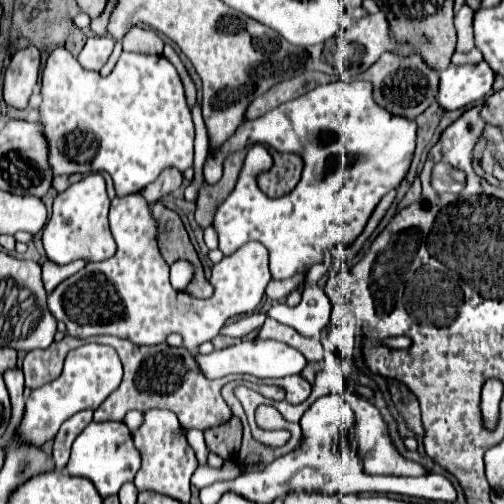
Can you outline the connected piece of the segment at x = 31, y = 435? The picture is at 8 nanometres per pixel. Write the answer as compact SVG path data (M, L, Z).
M85 344L81 348L71 350L65 358L63 374L57 380L33 390L31 396L27 398L25 418L23 418L23 424L19 426L19 436L27 442L45 444L47 440L55 438L61 424L73 414L87 408L91 410L99 408L103 400L113 390L117 390L117 386L121 384L121 376L123 376L123 368L117 352L111 346Z

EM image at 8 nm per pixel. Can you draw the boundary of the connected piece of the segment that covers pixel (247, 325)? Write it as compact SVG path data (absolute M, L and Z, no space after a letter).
M251 314L251 316L245 316L245 318L233 322L233 324L227 324L221 334L243 338L243 336L249 336L253 330L261 328L263 320L265 320L265 314Z

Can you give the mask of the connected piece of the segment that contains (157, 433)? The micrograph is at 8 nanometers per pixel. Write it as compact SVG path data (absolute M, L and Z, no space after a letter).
M149 410L145 412L145 422L143 426L133 432L133 442L141 454L141 468L135 476L135 486L137 490L153 490L159 494L167 494L171 498L189 502L191 490L189 490L189 480L193 472L197 470L197 460L183 436L175 436L173 432L181 432L179 420L173 412L169 410Z

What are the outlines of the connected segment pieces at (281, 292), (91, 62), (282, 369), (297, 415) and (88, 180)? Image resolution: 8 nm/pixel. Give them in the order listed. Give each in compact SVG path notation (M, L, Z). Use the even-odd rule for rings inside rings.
M273 280L273 284L267 286L267 292L265 292L265 294L267 294L269 298L273 298L273 300L285 302L287 294L291 294L293 288L295 288L295 280L279 280L279 282Z
M91 36L77 60L87 70L101 70L113 52L113 46L115 42L109 36Z
M247 338L235 346L223 348L223 350L213 350L207 356L197 354L195 358L199 360L199 366L207 378L221 378L227 374L253 374L257 378L283 378L283 376L299 374L307 366L307 360L299 350L295 350L283 342L253 344L251 338Z
M309 396L305 402L301 402L301 404L289 404L289 402L275 402L275 408L287 418L287 420L291 420L291 422L299 422L301 420L301 416L305 414L305 410L311 406L315 402L315 396Z
M87 174L83 180L71 184L65 192L61 192L55 198L53 216L43 228L43 246L45 246L47 258L55 264L69 264L71 260L77 260L77 258L87 258L89 262L99 262L99 260L111 258L117 250L117 244L109 230L107 212L109 212L109 198L107 198L107 190L105 190L105 178L101 174Z

